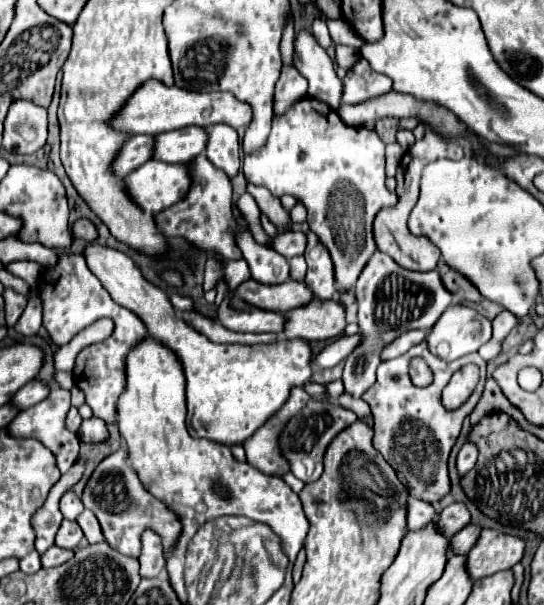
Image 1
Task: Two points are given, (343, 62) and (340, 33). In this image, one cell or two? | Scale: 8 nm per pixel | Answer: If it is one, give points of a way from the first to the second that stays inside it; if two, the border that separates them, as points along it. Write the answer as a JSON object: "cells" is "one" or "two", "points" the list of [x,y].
{"cells":"two","points":[[337,44],[345,44],[360,50]]}

